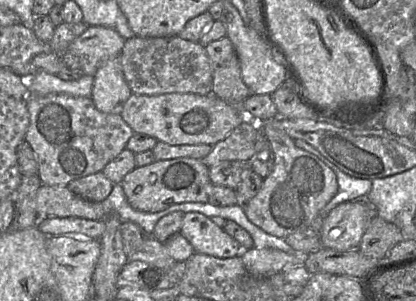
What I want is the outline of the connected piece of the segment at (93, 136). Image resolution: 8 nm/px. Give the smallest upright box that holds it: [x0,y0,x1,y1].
[25,93,134,186]

